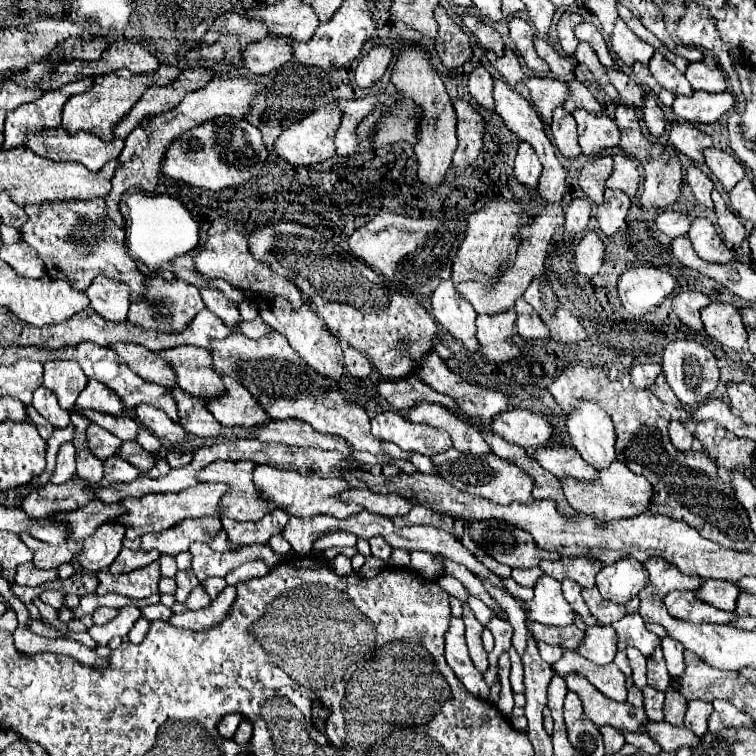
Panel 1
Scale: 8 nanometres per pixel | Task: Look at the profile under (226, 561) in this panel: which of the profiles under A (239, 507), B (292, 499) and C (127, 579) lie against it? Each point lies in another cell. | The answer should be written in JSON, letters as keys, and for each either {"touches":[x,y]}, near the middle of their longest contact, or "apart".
{"A":"apart","B":"apart","C":"apart"}

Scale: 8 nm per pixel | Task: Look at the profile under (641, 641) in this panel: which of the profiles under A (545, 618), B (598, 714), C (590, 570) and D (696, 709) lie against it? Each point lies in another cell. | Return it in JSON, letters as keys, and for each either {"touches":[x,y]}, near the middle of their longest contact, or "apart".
{"A":"apart","B":"apart","C":"apart","D":"apart"}

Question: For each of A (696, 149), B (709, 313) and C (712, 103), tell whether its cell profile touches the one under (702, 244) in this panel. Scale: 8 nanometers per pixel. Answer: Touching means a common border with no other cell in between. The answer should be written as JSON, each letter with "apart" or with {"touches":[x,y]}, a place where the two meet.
{"A":"apart","B":"apart","C":"apart"}

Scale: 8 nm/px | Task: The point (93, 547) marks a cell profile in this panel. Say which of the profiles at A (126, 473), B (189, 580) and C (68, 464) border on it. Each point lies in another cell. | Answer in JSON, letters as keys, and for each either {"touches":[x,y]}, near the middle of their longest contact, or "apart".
{"A":"apart","B":"apart","C":"apart"}

